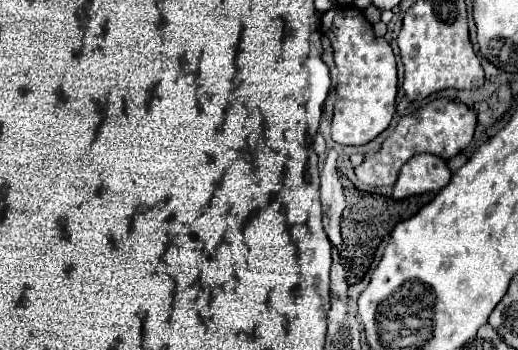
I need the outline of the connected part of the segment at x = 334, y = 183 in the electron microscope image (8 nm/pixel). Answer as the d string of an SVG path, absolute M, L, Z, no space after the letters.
M329 149L327 151L327 161L321 171L321 205L323 205L323 225L329 241L333 245L341 245L341 229L339 229L339 219L345 209L345 197L343 197L343 187L337 175L337 151Z

